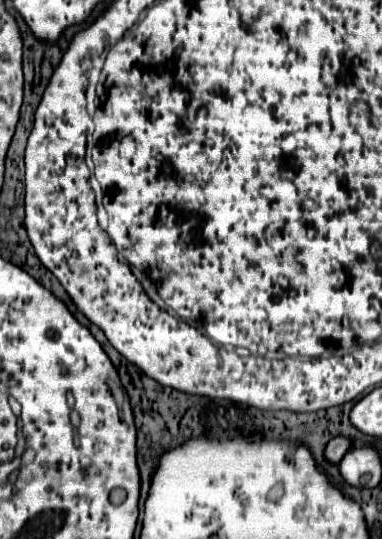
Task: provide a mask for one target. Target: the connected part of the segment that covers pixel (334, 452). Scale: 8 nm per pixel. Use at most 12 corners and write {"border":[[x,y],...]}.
{"border":[[334,437],[324,455],[328,461],[340,463],[352,447],[348,437]]}

